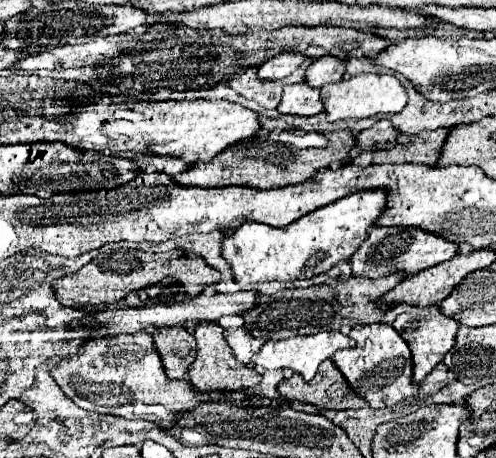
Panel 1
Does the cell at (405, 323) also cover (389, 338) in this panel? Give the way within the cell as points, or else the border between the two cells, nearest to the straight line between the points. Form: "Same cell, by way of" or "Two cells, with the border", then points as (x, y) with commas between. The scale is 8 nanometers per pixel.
Two cells, with the border (392, 325), (411, 350), (413, 364), (412, 380), (419, 385)

